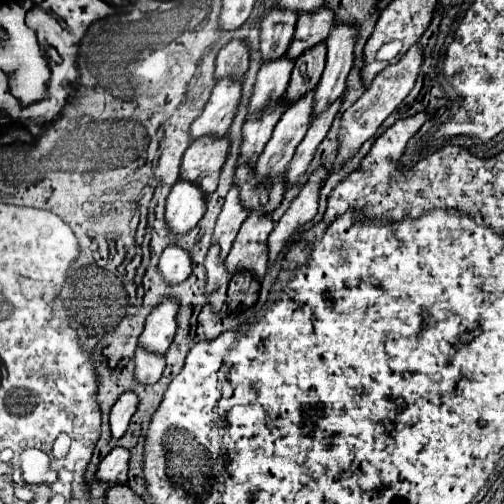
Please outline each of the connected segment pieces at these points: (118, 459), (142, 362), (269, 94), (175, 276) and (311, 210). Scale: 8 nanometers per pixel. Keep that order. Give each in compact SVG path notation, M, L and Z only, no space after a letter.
M125 447L111 449L111 453L99 465L97 479L113 483L113 485L125 485L127 471L129 471L129 457L131 457L131 453Z
M137 347L135 351L135 377L137 381L145 383L145 385L151 385L151 383L157 383L163 369L165 369L165 355L159 355L159 353L153 353L153 351L147 351L143 347Z
M287 53L281 55L279 59L263 63L263 67L257 73L257 81L255 81L255 89L249 105L251 113L265 109L265 105L277 101L285 93L293 65L295 61Z
M169 245L161 255L159 271L169 283L185 281L191 275L191 255L179 245Z
M319 165L311 175L309 181L303 185L303 189L299 191L299 195L293 199L293 203L289 205L287 213L281 217L281 221L275 225L275 229L271 231L269 237L269 249L271 249L271 257L269 263L273 263L277 259L277 255L281 253L281 249L287 245L287 241L305 225L309 223L315 213L317 213L317 199L319 199L319 191L323 187L327 179L327 169L323 165Z

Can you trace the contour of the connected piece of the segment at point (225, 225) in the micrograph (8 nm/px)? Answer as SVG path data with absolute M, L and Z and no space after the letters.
M233 185L231 191L227 193L223 211L221 211L219 219L217 219L215 233L213 233L213 241L219 241L219 247L221 247L221 259L225 259L225 257L229 255L229 249L231 249L233 241L235 241L235 235L237 235L241 223L245 221L245 217L247 217L249 213L251 213L251 211L241 205L239 191L237 191L237 187Z

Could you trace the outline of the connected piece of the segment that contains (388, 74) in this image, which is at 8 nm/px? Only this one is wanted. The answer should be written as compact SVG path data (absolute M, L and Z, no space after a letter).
M419 43L411 45L411 49L399 59L399 63L395 65L387 65L383 71L379 71L379 75L375 75L375 79L371 81L371 87L361 95L361 99L357 103L353 103L341 119L341 133L339 133L339 157L335 161L335 165L343 165L347 159L351 159L351 155L381 127L381 123L397 109L397 105L409 95L409 91L413 89L419 71L421 71L421 63L423 63L423 47Z

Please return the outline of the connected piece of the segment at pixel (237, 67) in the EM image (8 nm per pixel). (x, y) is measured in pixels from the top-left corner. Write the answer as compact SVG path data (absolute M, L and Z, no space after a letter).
M231 39L221 47L217 55L217 79L223 77L243 77L249 67L249 45L243 39Z

